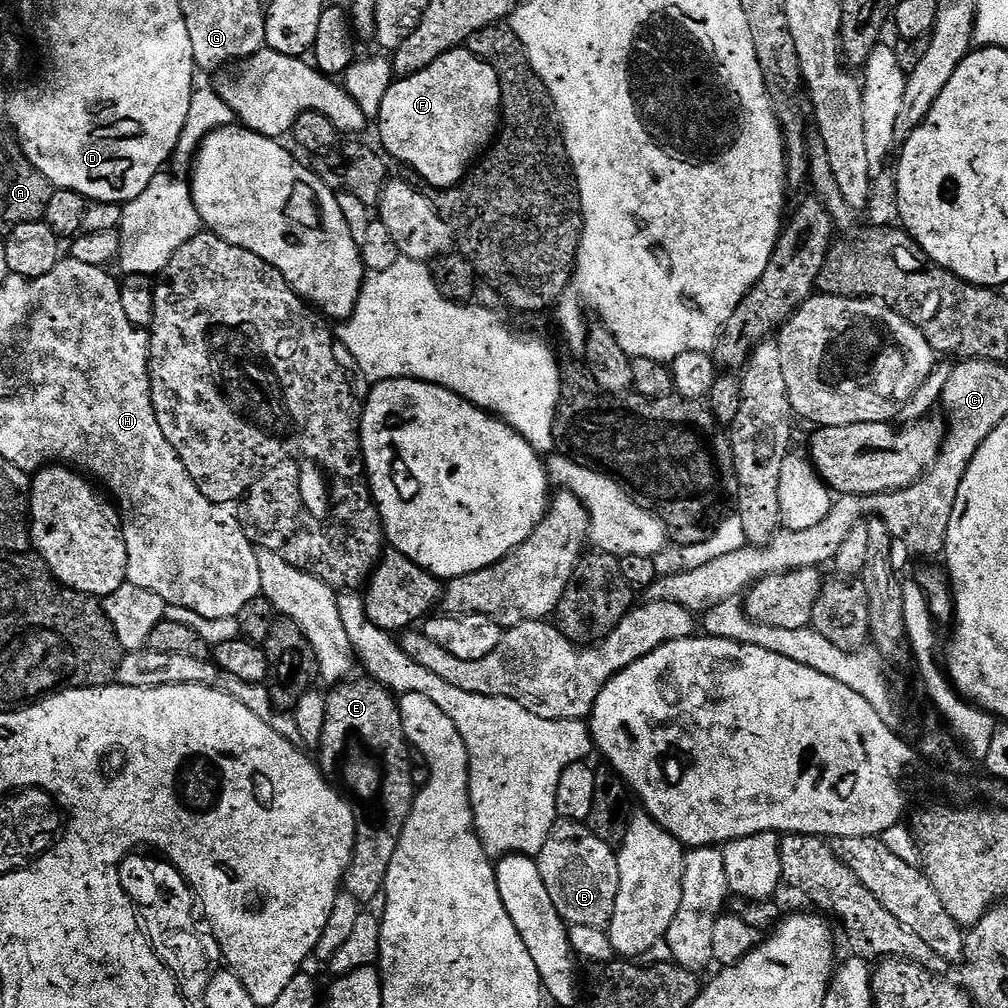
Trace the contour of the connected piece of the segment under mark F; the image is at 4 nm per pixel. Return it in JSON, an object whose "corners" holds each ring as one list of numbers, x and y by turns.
{"corners":[[467,47,442,54,442,58,426,66,426,70,393,79,390,90,386,90,386,98,382,98,378,117,379,147,393,161,396,159,413,168,432,190,453,188,468,175,477,157,493,143,496,127,501,127,500,92,500,73,486,61,479,60]]}

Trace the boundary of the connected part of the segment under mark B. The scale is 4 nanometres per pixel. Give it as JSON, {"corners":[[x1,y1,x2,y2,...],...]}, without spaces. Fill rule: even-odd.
{"corners":[[557,819,552,827,550,838,546,838,546,846,542,846,540,855,535,857,538,870,542,874,542,882,546,882,546,890,554,901,554,910,563,918,564,923,571,926,594,926,607,929,614,918,614,902,618,898,618,858,617,849,613,845,602,842,598,834,588,828,587,823,579,820]]}

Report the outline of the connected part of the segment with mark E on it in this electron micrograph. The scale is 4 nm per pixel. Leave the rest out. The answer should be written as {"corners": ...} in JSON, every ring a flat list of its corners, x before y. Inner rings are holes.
{"corners":[[356,679,341,682,327,693,325,726,322,730,318,753,320,753,321,761,329,760,338,754,344,735,350,734,351,731,360,731,361,735,369,739,372,748,380,752,380,768,389,774,384,795,382,795,382,808,385,813,379,811,369,816,361,815,356,821,356,851,352,854,352,865,348,867,342,885,343,891,351,894,355,900,367,902,383,893,390,858,394,858,394,850,408,821,407,815,396,816,396,811,400,808,400,800,407,801,415,797,418,789,412,783,410,745,402,726,402,714,397,697,387,688,382,687,377,680]]}

